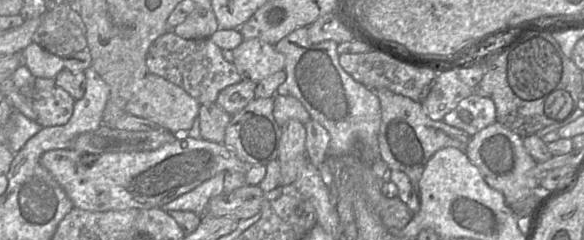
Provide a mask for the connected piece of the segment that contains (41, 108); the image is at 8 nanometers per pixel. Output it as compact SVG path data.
M58 86L50 90L35 90L32 100L35 121L42 127L64 125L72 116L74 102L73 97Z

